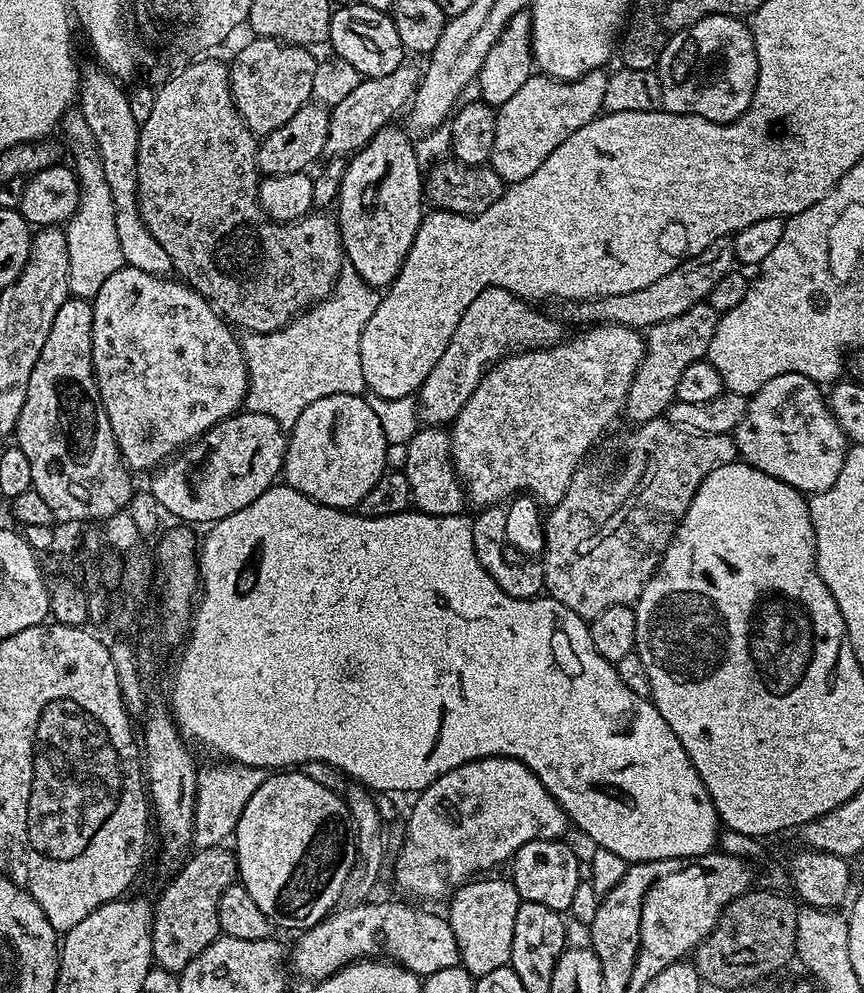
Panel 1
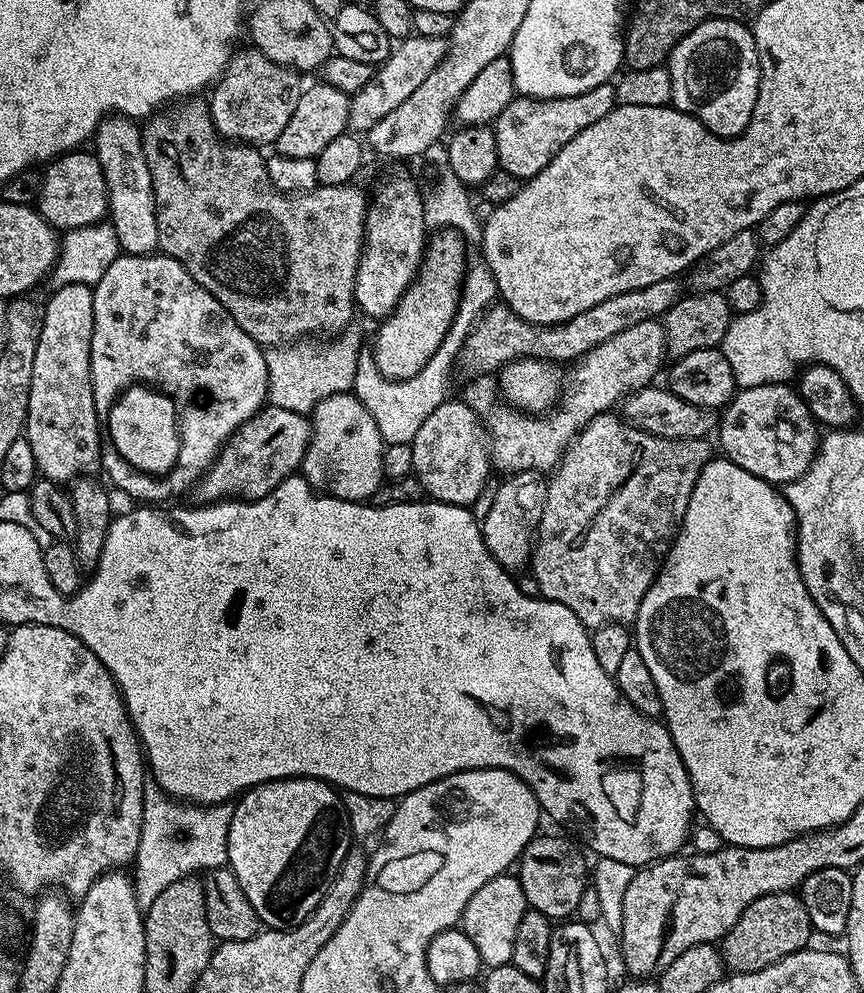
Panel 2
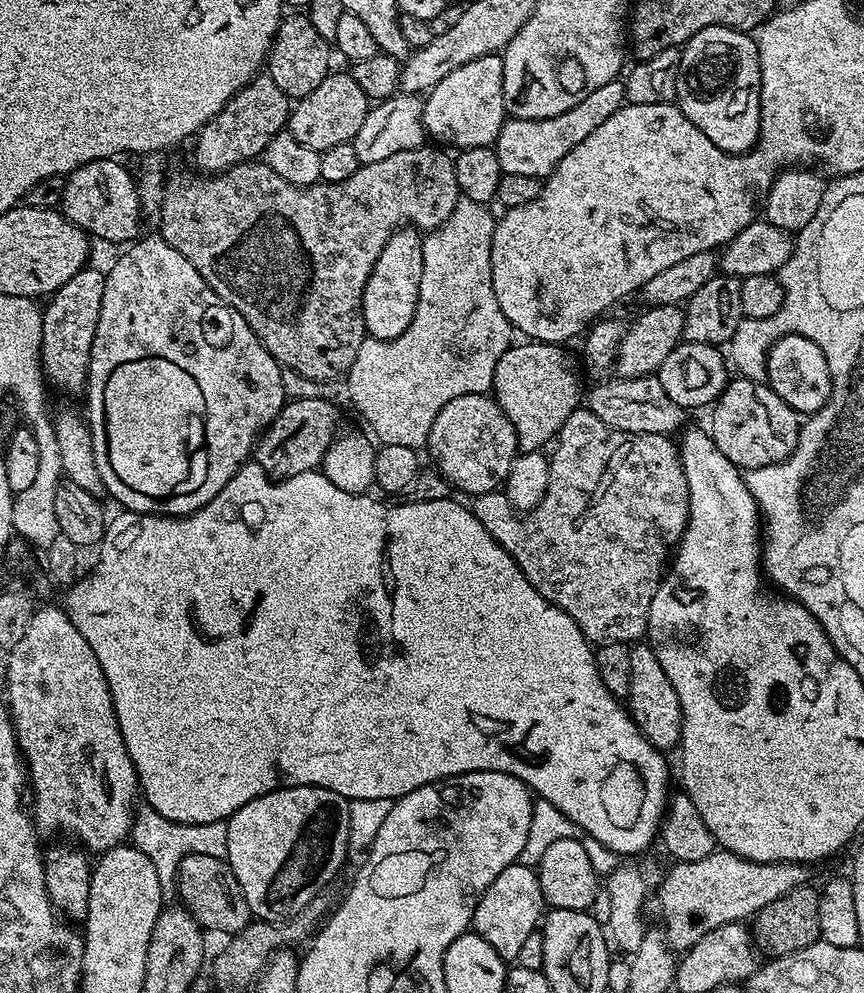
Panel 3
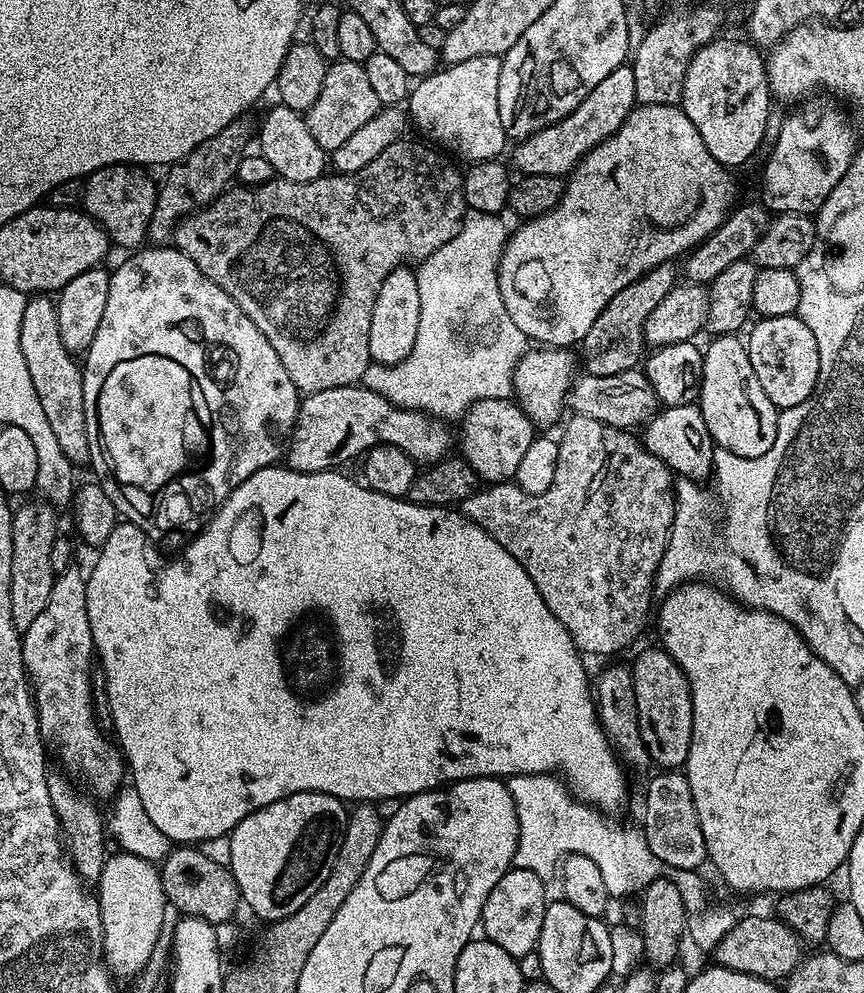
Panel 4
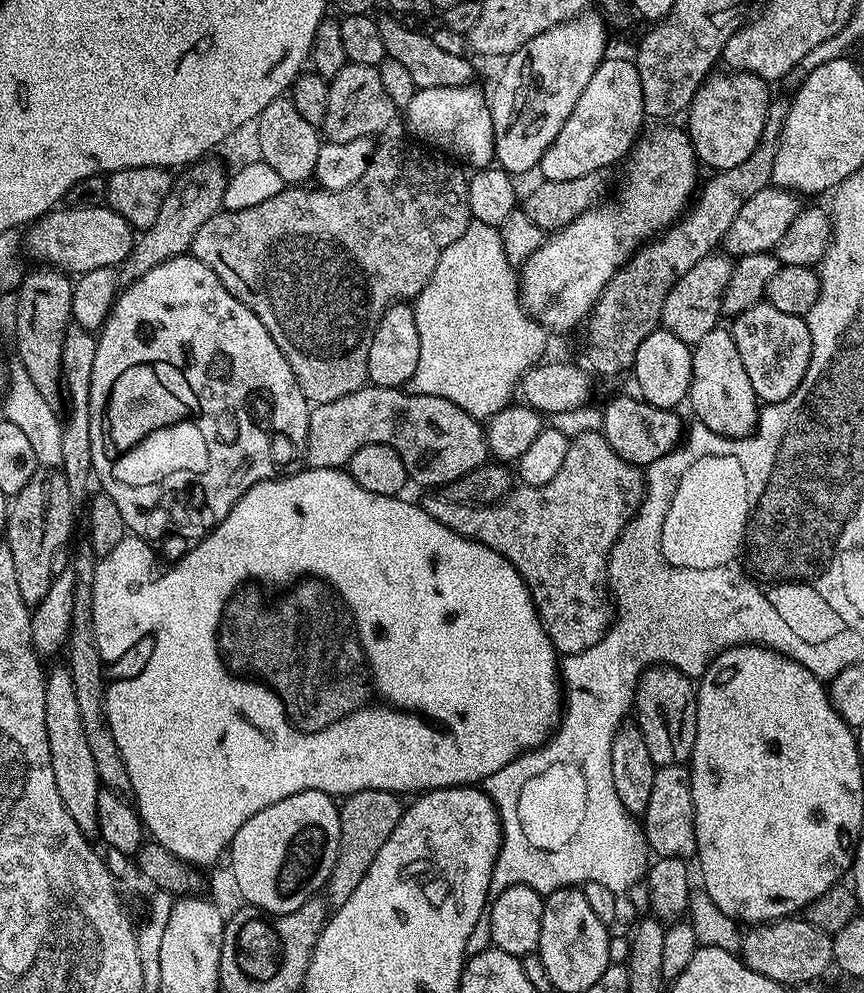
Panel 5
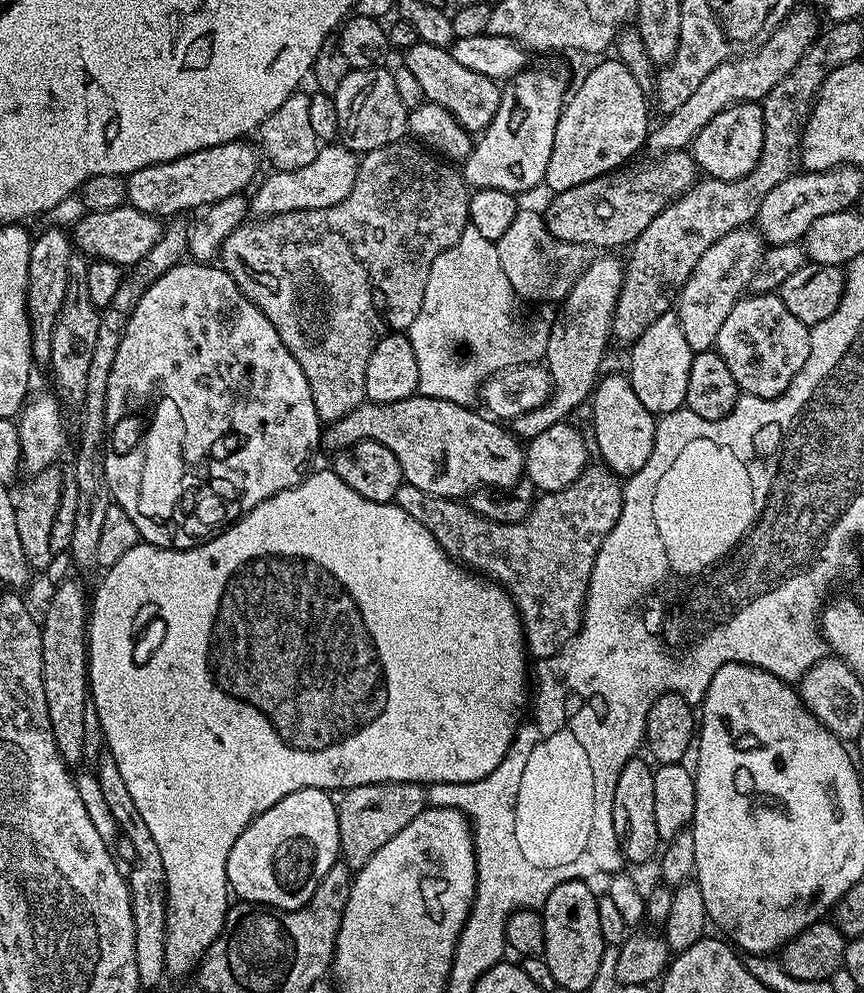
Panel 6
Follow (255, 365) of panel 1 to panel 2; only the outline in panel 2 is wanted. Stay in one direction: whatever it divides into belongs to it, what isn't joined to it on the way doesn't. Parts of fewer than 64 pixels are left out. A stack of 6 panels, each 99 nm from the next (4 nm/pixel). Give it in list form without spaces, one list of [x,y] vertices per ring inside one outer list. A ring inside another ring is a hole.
[[[349,326],[331,342],[324,342],[328,344],[316,343],[320,342],[297,342],[265,351],[268,367],[267,403],[271,407],[308,414],[318,402],[343,392],[352,392],[358,358],[362,355],[359,330],[356,326]]]

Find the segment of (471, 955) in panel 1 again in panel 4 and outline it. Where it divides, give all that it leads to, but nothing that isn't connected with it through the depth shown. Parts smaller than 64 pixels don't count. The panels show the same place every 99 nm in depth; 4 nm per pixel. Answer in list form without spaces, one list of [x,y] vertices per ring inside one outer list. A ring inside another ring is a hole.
[[[513,866],[506,874],[502,874],[502,878],[498,878],[498,886],[494,886],[494,890],[490,890],[490,898],[486,898],[486,906],[480,915],[479,927],[482,932],[484,928],[483,935],[490,942],[502,946],[502,950],[506,950],[506,954],[519,958],[537,951],[542,934],[542,918],[546,914],[546,906],[549,903],[544,897],[544,884],[545,881],[538,874],[534,874],[534,870]]]

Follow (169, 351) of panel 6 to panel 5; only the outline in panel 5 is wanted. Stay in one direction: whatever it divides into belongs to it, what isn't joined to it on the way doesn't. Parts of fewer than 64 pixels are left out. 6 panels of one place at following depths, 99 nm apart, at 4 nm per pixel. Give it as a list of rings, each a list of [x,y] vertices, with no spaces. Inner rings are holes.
[[[191,254],[175,256],[162,262],[162,266],[154,266],[154,270],[146,270],[146,274],[142,274],[132,284],[127,285],[113,300],[112,309],[108,311],[104,326],[99,329],[96,336],[94,368],[90,374],[88,410],[90,412],[90,454],[92,455],[92,471],[95,479],[104,482],[102,484],[103,492],[110,498],[114,498],[118,510],[122,510],[125,529],[131,535],[141,536],[142,539],[149,542],[162,539],[167,532],[172,536],[181,536],[182,539],[188,540],[187,542],[199,541],[223,522],[226,514],[230,514],[230,510],[238,502],[238,498],[242,498],[242,494],[246,494],[246,490],[250,490],[250,486],[263,480],[271,480],[277,473],[291,473],[299,465],[296,463],[301,463],[304,460],[304,450],[308,447],[310,405],[302,394],[302,390],[298,390],[298,382],[294,370],[290,370],[290,362],[286,362],[282,350],[278,350],[278,346],[274,342],[274,338],[270,338],[266,326],[262,326],[262,322],[258,322],[258,318],[252,311],[242,302],[238,302],[238,298],[234,298],[234,294],[230,294],[230,290],[226,290],[226,286],[222,286],[218,274],[214,274],[214,270],[210,270],[210,266],[206,266]],[[126,402],[128,404],[168,402],[170,406],[168,406],[168,412],[164,412],[164,414],[170,414],[172,420],[166,424],[160,424],[156,428],[150,428],[132,444],[120,446],[112,434],[114,420],[110,420],[110,412],[124,414]]]

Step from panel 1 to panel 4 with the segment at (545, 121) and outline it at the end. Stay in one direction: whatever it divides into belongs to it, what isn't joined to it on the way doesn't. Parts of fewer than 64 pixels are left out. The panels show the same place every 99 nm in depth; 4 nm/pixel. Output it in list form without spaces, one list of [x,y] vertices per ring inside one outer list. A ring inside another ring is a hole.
[[[625,63],[618,66],[618,70],[606,74],[606,78],[602,78],[602,82],[598,82],[598,86],[594,86],[594,90],[590,90],[590,94],[586,94],[586,98],[582,98],[580,105],[566,118],[562,118],[558,123],[546,126],[533,136],[527,136],[525,140],[519,141],[515,145],[516,153],[513,154],[511,163],[514,168],[514,163],[516,163],[517,173],[526,176],[567,177],[583,156],[590,150],[594,150],[594,146],[598,146],[603,140],[610,138],[610,134],[614,134],[618,130],[618,126],[622,126],[622,122],[626,122],[626,118],[635,107],[637,107],[637,103],[634,94],[634,70]]]

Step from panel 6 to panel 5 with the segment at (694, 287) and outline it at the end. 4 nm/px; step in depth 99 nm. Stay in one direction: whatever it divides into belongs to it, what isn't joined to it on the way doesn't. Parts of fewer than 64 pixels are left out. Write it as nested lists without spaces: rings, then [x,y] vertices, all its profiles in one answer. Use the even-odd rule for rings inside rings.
[[[711,254],[702,258],[677,281],[662,307],[660,324],[662,328],[676,335],[682,342],[694,346],[710,334],[722,320],[722,298],[730,282],[733,261],[724,254]]]

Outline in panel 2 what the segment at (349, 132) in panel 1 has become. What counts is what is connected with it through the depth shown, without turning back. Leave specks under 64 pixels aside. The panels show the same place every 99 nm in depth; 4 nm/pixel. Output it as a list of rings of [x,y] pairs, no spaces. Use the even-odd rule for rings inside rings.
[[[411,34],[399,41],[388,59],[373,71],[372,80],[351,97],[349,129],[356,134],[367,134],[378,122],[382,122],[382,118],[386,118],[386,114],[390,114],[390,110],[402,106],[402,102],[406,102],[406,98],[410,98],[410,94],[414,94],[414,90],[418,90],[418,86],[422,86],[422,82],[426,82],[426,78],[430,78],[430,74],[434,74],[436,67],[444,61],[448,45],[449,41],[442,36],[430,38]]]

